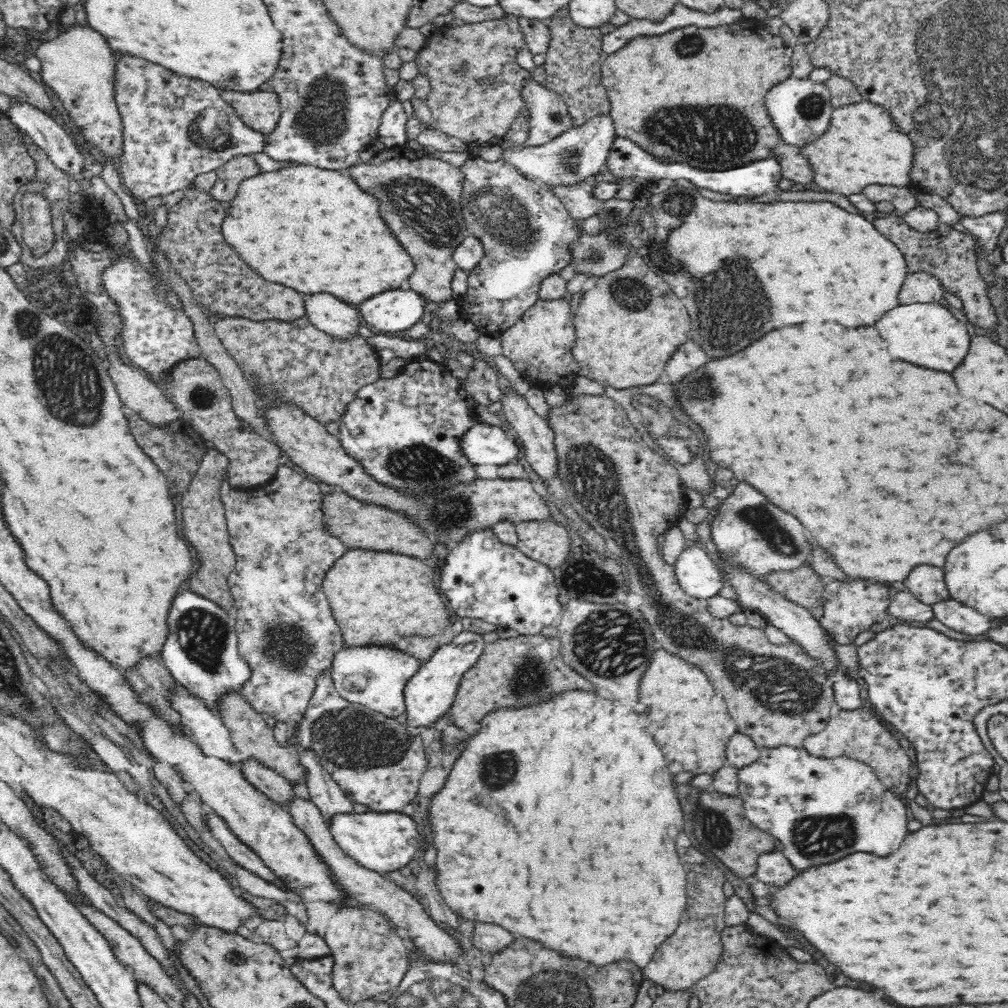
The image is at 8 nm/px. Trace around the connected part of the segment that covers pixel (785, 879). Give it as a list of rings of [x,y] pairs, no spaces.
[[[778,850],[759,856],[755,874],[758,876],[758,880],[767,884],[774,891],[786,888],[792,878],[796,876],[792,865]]]

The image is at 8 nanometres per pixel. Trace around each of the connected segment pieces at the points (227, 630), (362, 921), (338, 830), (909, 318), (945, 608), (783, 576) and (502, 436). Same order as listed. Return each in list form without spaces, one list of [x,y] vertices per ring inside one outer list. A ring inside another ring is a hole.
[[[185,588],[173,600],[169,614],[170,634],[162,653],[162,664],[169,669],[177,682],[204,703],[206,708],[218,713],[220,718],[223,698],[232,693],[242,696],[243,688],[252,676],[252,668],[240,654],[236,623],[237,618],[232,609],[226,609],[212,599],[204,598],[203,595]]]
[[[365,902],[339,905],[330,918],[325,938],[332,949],[331,956],[337,961],[334,986],[350,1001],[365,1000],[384,990],[393,991],[412,964],[406,938],[386,914]]]
[[[400,812],[354,813],[334,818],[331,833],[346,854],[355,858],[362,866],[383,875],[390,870],[404,868],[415,858],[420,859],[428,846],[428,838],[420,832],[412,817]]]
[[[944,302],[908,304],[888,310],[886,316],[876,322],[876,328],[880,336],[888,340],[888,352],[892,356],[918,366],[952,372],[962,362],[962,356],[968,352],[970,346],[966,324],[956,318],[959,318],[958,315]]]
[[[953,599],[934,605],[933,615],[935,623],[939,623],[942,627],[952,628],[956,632],[972,636],[984,634],[990,630],[992,624],[989,616]]]
[[[808,562],[788,570],[774,570],[764,576],[778,593],[804,607],[815,619],[822,614],[823,588],[826,580]]]
[[[482,423],[464,435],[463,451],[476,466],[501,466],[516,460],[520,448],[516,441],[508,438],[503,426]]]

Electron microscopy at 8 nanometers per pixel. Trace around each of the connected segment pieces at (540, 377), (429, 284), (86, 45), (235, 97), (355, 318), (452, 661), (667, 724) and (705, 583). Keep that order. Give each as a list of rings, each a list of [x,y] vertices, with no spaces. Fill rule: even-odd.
[[[566,296],[560,298],[538,298],[528,310],[520,314],[520,318],[506,331],[499,334],[502,355],[510,358],[515,368],[531,383],[546,384],[548,380],[556,380],[557,376],[574,374],[576,359],[573,348],[576,346],[577,334],[571,302]]]
[[[408,144],[396,145],[385,148],[378,152],[367,162],[359,159],[352,166],[343,170],[345,174],[354,180],[356,184],[370,196],[374,196],[380,206],[378,214],[388,226],[388,230],[394,234],[394,238],[400,242],[400,246],[408,252],[408,256],[414,262],[414,272],[410,276],[410,288],[421,294],[426,300],[440,302],[451,298],[450,283],[454,271],[458,267],[453,255],[455,248],[466,238],[466,223],[464,222],[463,210],[460,209],[460,190],[462,190],[462,178],[460,169],[450,165],[441,159],[429,157],[408,147]]]
[[[73,25],[58,38],[43,42],[35,55],[41,61],[39,72],[43,83],[59,96],[72,121],[81,128],[87,142],[98,147],[106,159],[119,158],[122,148],[122,121],[112,91],[111,49],[107,41],[92,27]]]
[[[223,89],[222,95],[246,126],[263,135],[274,130],[282,113],[279,94],[268,91],[242,92]]]
[[[318,294],[306,298],[305,307],[312,324],[335,339],[349,341],[360,337],[360,325],[364,324],[361,315],[336,296]]]
[[[462,630],[456,633],[451,643],[440,646],[428,660],[418,666],[418,670],[404,682],[402,688],[404,712],[400,719],[408,729],[414,732],[423,730],[424,727],[435,724],[450,710],[462,674],[476,662],[476,658],[482,654],[482,648],[482,635]]]
[[[664,648],[656,650],[642,678],[640,698],[642,704],[664,708],[664,714],[658,718],[660,726],[648,730],[652,730],[654,738],[660,742],[672,772],[690,770],[694,775],[713,774],[726,765],[724,750],[728,740],[736,734],[736,724],[726,712],[724,700],[716,694],[708,676],[698,666]]]
[[[686,545],[675,562],[679,585],[693,598],[708,600],[720,594],[724,580],[707,551]]]

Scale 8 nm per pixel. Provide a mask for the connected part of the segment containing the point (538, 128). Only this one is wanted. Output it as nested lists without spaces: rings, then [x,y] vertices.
[[[534,79],[524,84],[522,99],[529,111],[526,118],[529,133],[525,146],[547,145],[577,125],[564,100]]]

